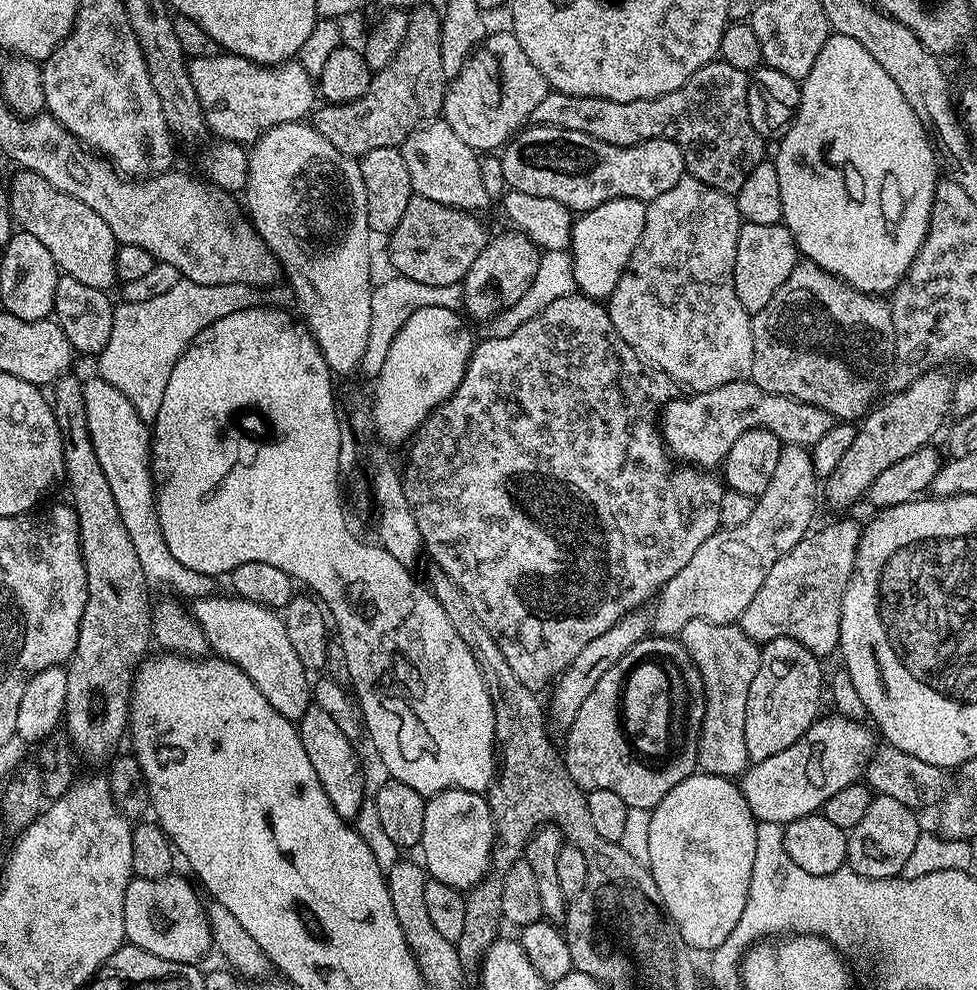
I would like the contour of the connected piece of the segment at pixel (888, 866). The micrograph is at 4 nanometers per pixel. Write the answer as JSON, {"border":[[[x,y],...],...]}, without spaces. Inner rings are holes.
{"border":[[[873,795],[870,810],[866,810],[862,822],[858,822],[858,826],[854,826],[847,833],[847,867],[871,880],[890,880],[899,877],[922,834],[922,827],[920,828],[919,822],[916,821],[916,816],[917,813],[898,802],[898,798]]]}

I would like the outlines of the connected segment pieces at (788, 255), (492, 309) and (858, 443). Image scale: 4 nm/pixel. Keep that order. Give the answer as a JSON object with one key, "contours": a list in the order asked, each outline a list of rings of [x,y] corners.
{"contours":[[[[741,223],[738,254],[734,254],[734,290],[738,290],[738,302],[746,306],[749,314],[762,310],[778,294],[778,286],[790,278],[790,270],[794,270],[797,262],[796,243],[784,223],[770,226]]],[[[519,230],[507,231],[489,239],[482,254],[474,258],[474,266],[470,266],[470,270],[464,275],[462,308],[473,321],[491,321],[499,312],[505,312],[507,308],[514,306],[514,302],[518,302],[518,298],[522,298],[522,294],[530,290],[530,282],[534,282],[534,274],[538,274],[541,249],[537,248],[526,233]]],[[[933,370],[922,374],[910,386],[899,389],[885,404],[877,403],[859,421],[856,437],[834,474],[826,477],[822,492],[828,495],[828,504],[832,508],[848,508],[851,504],[863,501],[868,495],[868,487],[882,474],[882,470],[894,466],[906,454],[925,447],[928,440],[940,427],[945,427],[944,415],[949,415],[952,407],[954,380],[947,376],[947,371]]]]}

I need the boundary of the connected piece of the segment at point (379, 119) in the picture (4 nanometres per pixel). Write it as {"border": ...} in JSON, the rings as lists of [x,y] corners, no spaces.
{"border":[[[413,7],[402,46],[398,46],[388,65],[374,73],[366,94],[346,104],[321,103],[311,113],[312,127],[330,142],[330,146],[353,158],[379,148],[399,148],[415,128],[443,113],[444,92],[449,81],[442,70],[440,17],[437,9],[435,12],[432,8]]]}

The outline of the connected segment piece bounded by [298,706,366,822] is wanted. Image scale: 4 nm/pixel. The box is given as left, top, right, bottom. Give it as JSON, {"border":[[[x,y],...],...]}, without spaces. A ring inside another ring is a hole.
{"border":[[[315,706],[308,708],[306,714],[302,714],[298,727],[302,738],[302,750],[306,750],[310,766],[314,766],[314,774],[318,774],[322,790],[326,790],[326,798],[330,798],[330,806],[338,810],[342,819],[355,821],[358,810],[366,798],[364,772],[360,769],[360,756],[356,753],[357,745],[346,738],[330,714]]]}

